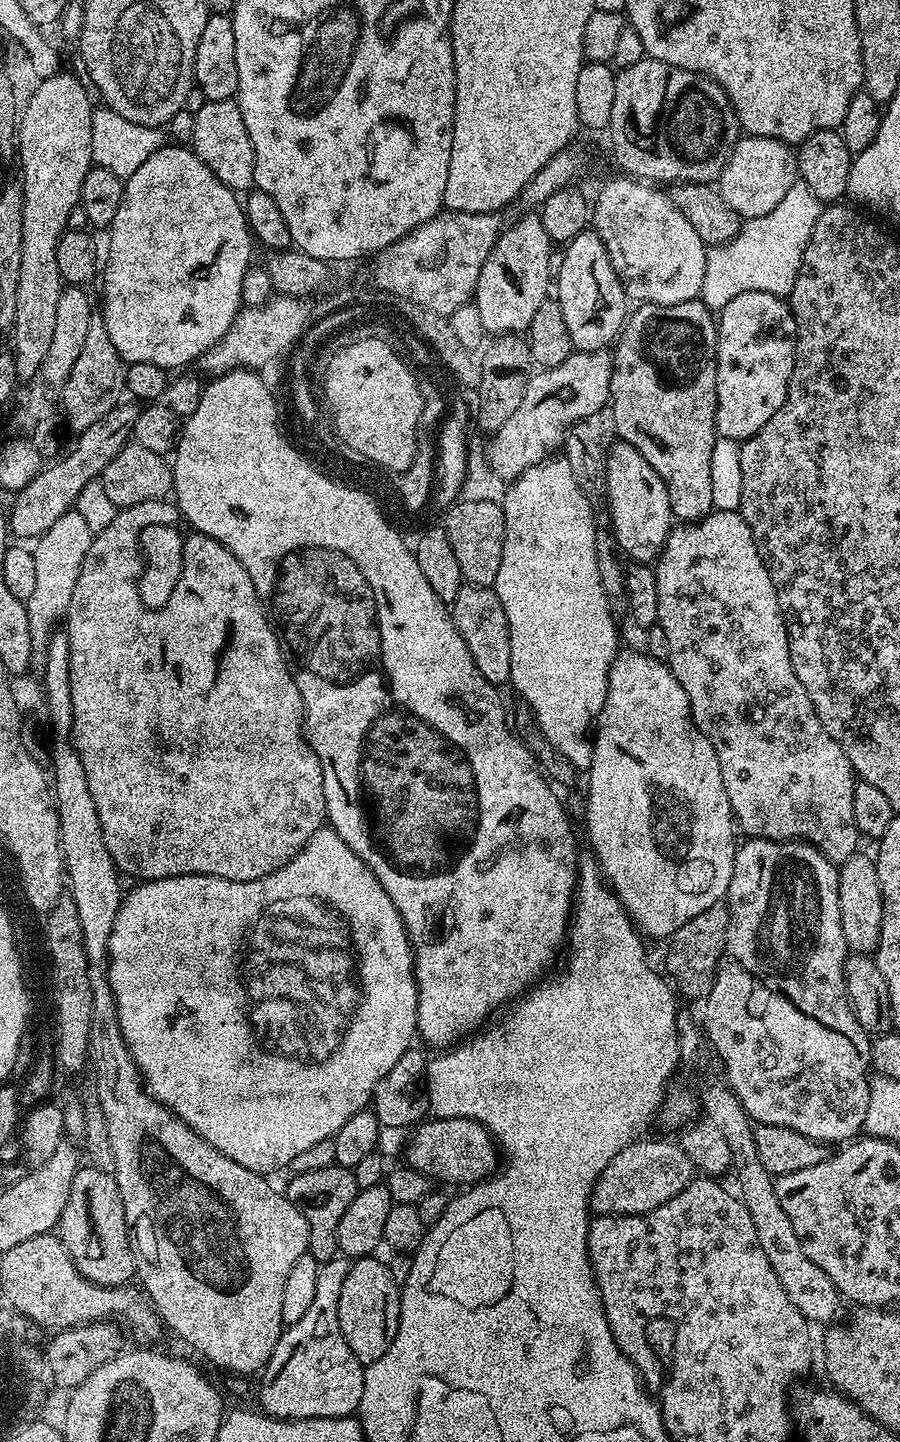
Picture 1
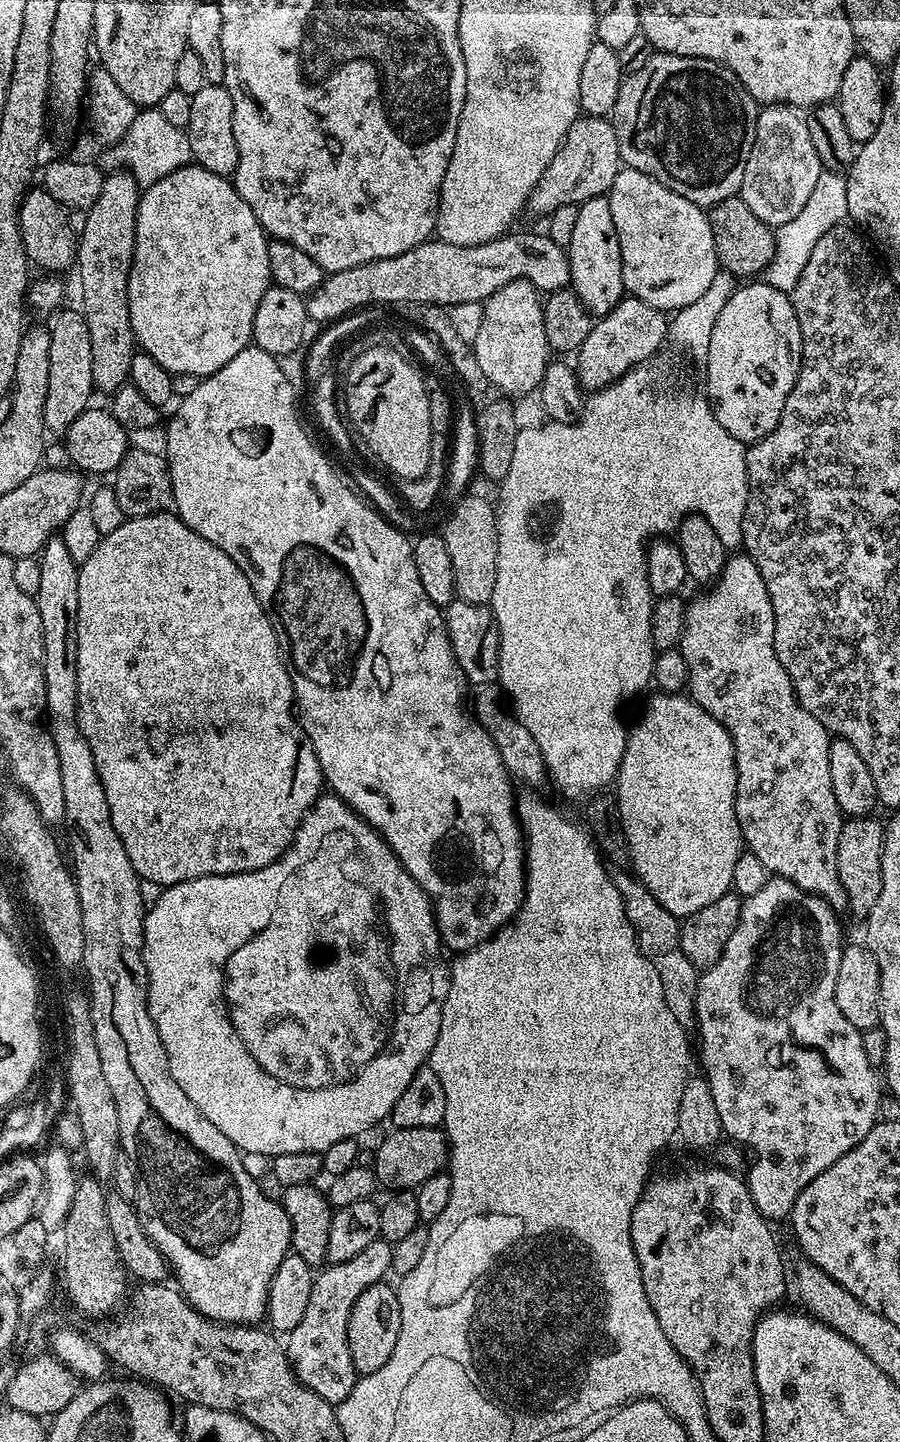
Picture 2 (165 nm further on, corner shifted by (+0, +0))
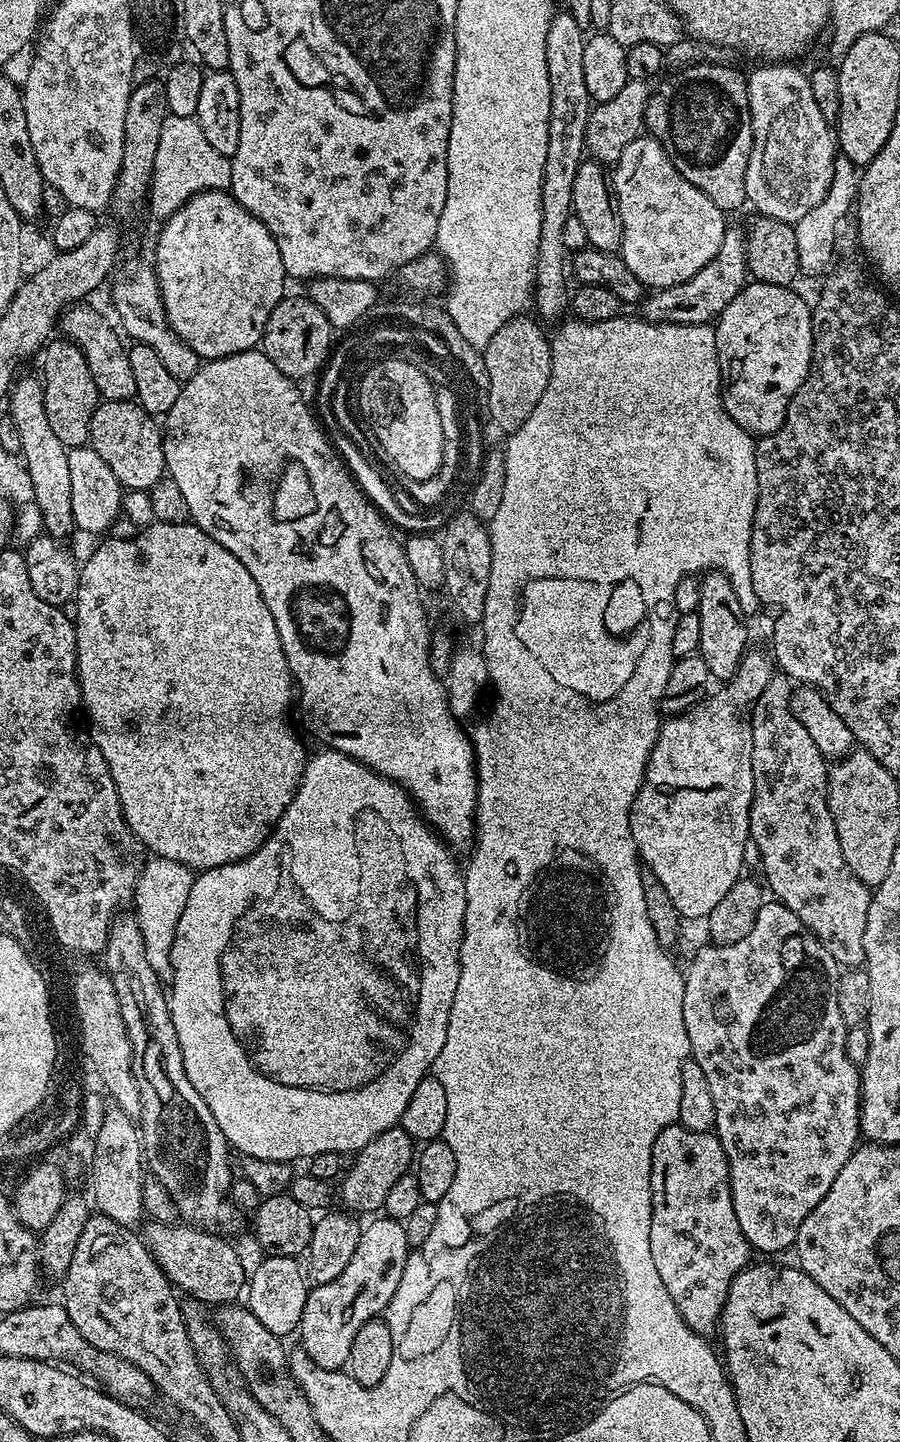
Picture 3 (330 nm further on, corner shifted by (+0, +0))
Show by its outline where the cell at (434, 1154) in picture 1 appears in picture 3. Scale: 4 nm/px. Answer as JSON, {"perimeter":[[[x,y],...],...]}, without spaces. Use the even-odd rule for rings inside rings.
{"perimeter":[[[399,1126],[388,1128],[382,1134],[378,1134],[378,1138],[371,1140],[367,1146],[356,1153],[354,1166],[343,1173],[342,1179],[339,1181],[339,1184],[341,1183],[340,1188],[338,1184],[338,1200],[345,1204],[341,1205],[352,1214],[361,1214],[360,1212],[379,1213],[386,1202],[386,1194],[390,1190],[390,1186],[394,1186],[394,1182],[398,1182],[398,1178],[409,1175],[410,1169],[413,1167],[414,1148],[412,1152],[412,1147],[414,1147],[412,1137],[407,1136],[404,1129]]]}

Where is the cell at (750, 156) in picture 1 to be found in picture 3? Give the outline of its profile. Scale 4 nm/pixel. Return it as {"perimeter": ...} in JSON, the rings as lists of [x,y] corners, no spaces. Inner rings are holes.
{"perimeter":[[[764,62],[751,73],[747,73],[748,97],[750,98],[750,118],[752,119],[752,149],[750,162],[746,166],[747,203],[753,204],[759,215],[769,216],[790,225],[806,218],[830,190],[834,174],[834,162],[838,155],[838,145],[830,121],[822,118],[818,102],[810,90],[808,72],[795,68],[792,62]]]}

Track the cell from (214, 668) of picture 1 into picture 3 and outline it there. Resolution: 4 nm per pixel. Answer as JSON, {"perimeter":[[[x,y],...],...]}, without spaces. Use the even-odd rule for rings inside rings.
{"perimeter":[[[155,522],[141,527],[129,540],[108,538],[89,554],[88,561],[80,564],[75,604],[76,671],[80,677],[82,708],[87,723],[88,720],[92,723],[90,739],[102,750],[106,766],[110,766],[110,778],[114,778],[122,814],[136,839],[152,856],[168,858],[193,870],[221,868],[223,864],[233,864],[257,852],[282,818],[286,806],[290,806],[304,773],[306,755],[303,742],[296,737],[288,721],[288,707],[294,704],[294,681],[282,650],[282,638],[278,638],[274,614],[270,614],[270,606],[266,606],[258,582],[250,578],[250,570],[197,524]]]}

